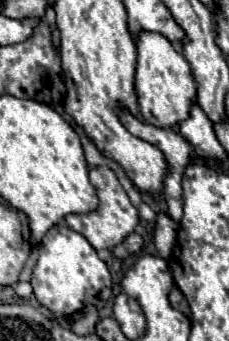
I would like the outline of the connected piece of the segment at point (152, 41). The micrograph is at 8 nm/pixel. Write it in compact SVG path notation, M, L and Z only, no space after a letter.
M141 32L137 38L137 76L135 90L139 96L139 110L145 122L157 128L173 128L189 118L191 106L197 102L197 82L191 74L189 62L175 52L173 44L161 34Z

